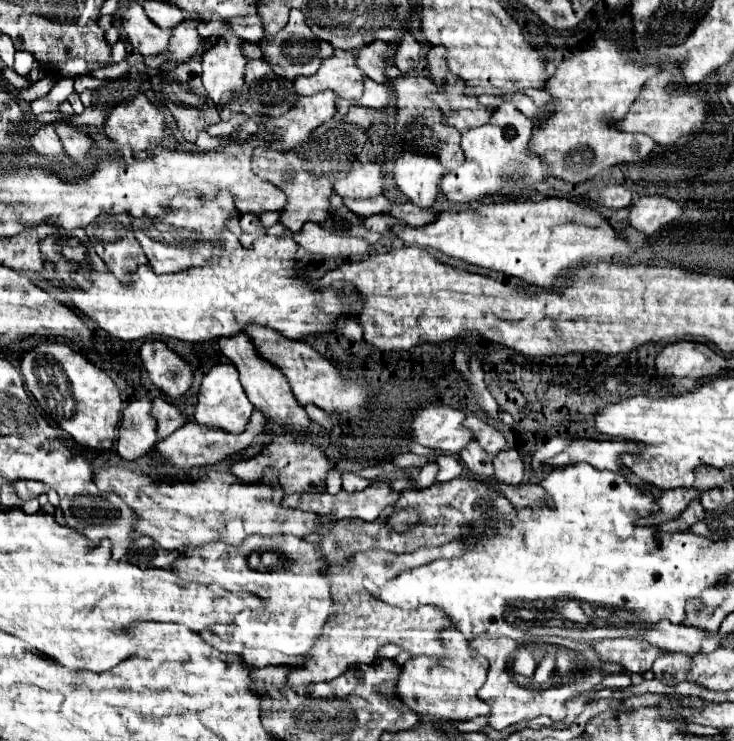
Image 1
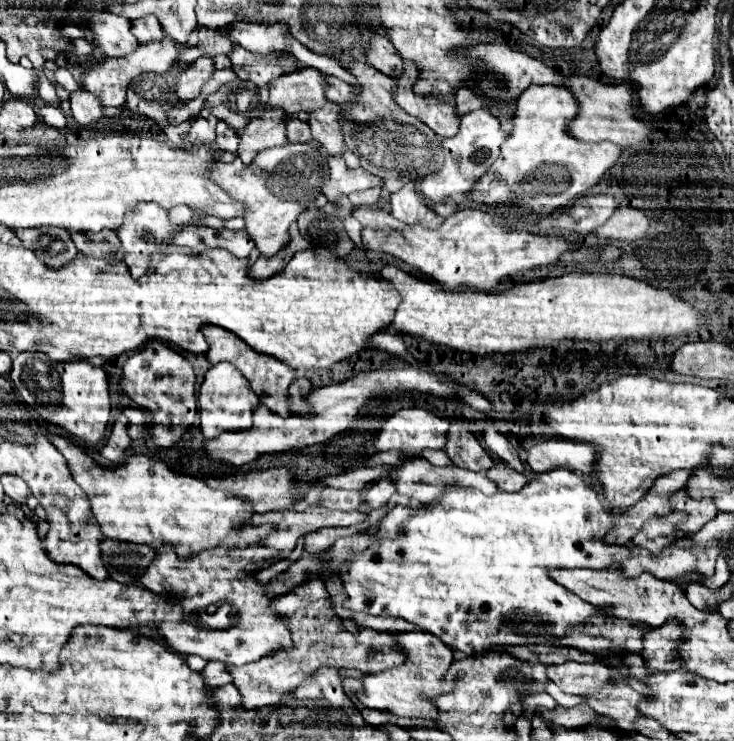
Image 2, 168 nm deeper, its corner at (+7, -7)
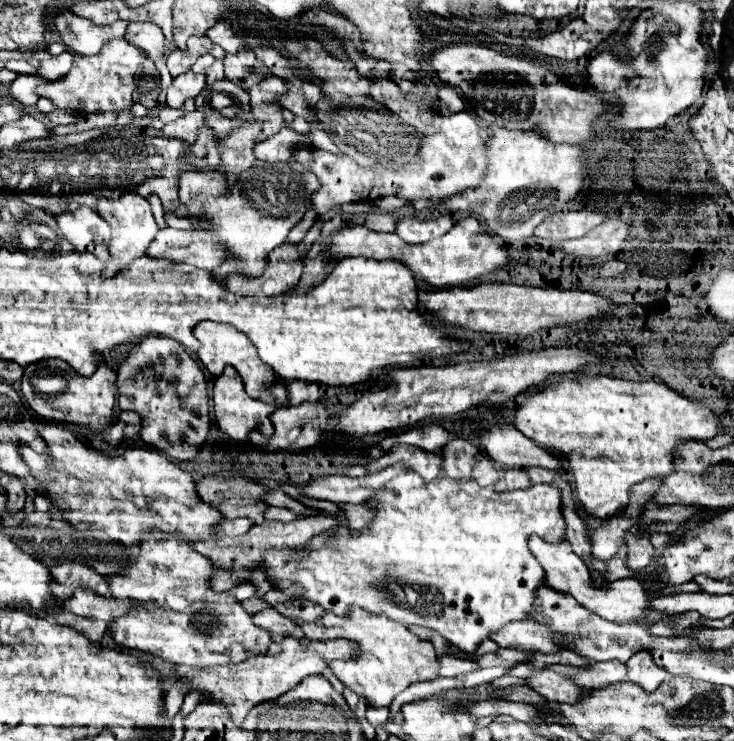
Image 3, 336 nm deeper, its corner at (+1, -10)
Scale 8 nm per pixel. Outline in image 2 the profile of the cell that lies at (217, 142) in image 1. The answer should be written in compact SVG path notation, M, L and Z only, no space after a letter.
M185 121L176 126L168 125L163 128L163 132L175 147L180 147L182 145L183 137L187 134L189 129L190 121Z

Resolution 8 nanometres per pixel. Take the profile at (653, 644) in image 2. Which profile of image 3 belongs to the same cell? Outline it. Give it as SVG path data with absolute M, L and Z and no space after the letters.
M639 650L637 654L633 654L631 660L627 662L627 668L629 668L627 678L631 682L641 684L647 692L653 692L663 680L669 678L669 672L665 668L657 668L653 656L647 650Z

